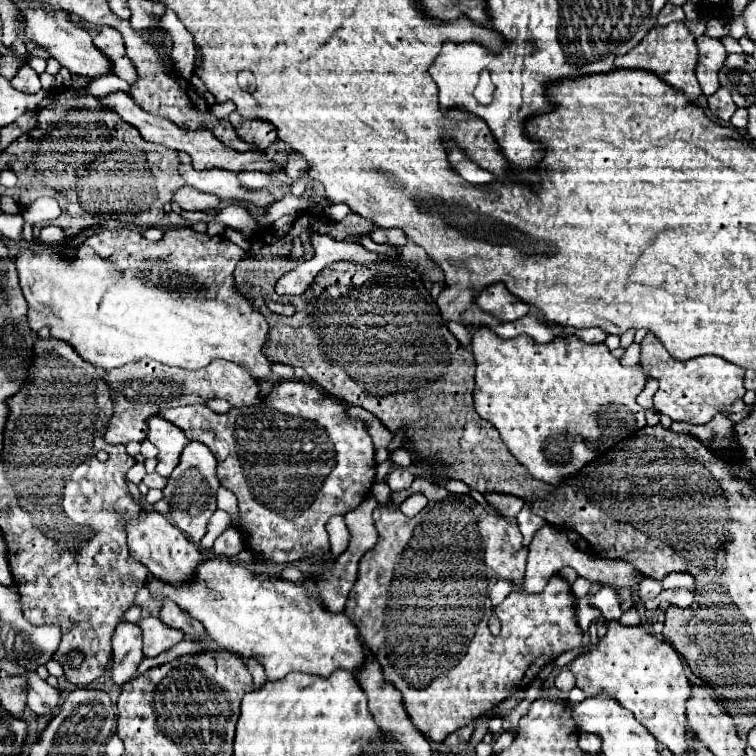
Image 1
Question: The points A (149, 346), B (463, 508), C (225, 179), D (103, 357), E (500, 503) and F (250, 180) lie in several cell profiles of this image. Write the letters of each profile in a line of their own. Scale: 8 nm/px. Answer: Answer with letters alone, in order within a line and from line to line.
A D
B
C
E
F

